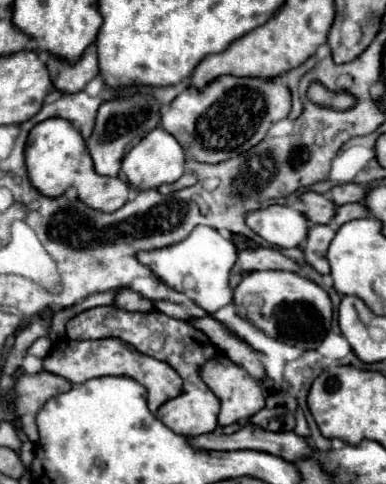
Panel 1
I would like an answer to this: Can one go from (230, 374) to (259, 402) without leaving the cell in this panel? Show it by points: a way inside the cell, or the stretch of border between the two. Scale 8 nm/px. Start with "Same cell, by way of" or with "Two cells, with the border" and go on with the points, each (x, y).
Same cell, by way of (244, 388)

